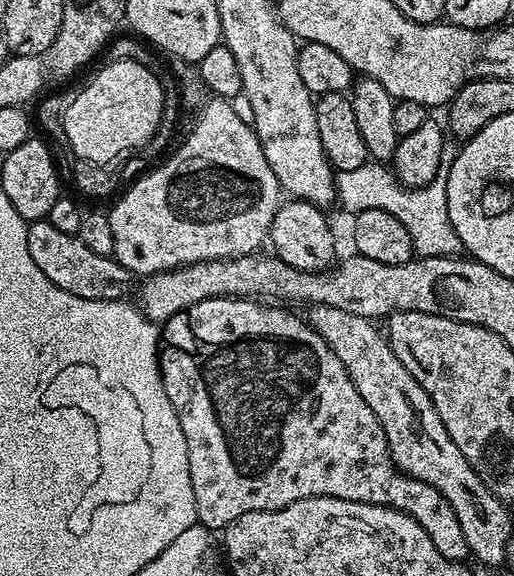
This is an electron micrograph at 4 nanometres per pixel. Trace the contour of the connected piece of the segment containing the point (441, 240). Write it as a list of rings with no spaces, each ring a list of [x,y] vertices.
[[[447,140],[443,144],[443,156],[439,164],[439,172],[425,186],[420,186],[418,190],[412,190],[410,186],[402,186],[397,181],[396,175],[388,165],[363,165],[355,168],[351,172],[336,171],[337,180],[337,202],[345,210],[350,210],[350,215],[356,216],[360,210],[370,210],[371,208],[379,208],[383,212],[391,212],[391,216],[395,216],[395,220],[399,220],[399,224],[403,224],[403,228],[407,228],[407,232],[411,232],[411,240],[413,241],[414,251],[423,258],[451,258],[462,253],[462,245],[459,236],[456,235],[455,228],[452,227],[451,218],[447,212],[447,176],[451,164],[455,160],[458,143],[453,140]]]

